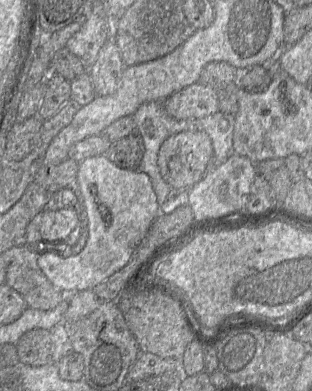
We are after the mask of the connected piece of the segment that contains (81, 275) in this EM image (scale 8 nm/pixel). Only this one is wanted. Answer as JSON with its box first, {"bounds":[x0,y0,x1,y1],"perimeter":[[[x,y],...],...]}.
{"bounds":[37,154,161,292],"perimeter":[[[106,154],[79,162],[77,181],[85,201],[84,227],[80,226],[78,239],[64,251],[46,251],[37,258],[42,272],[62,292],[93,289],[124,267],[161,213],[148,174],[120,168]]]}

